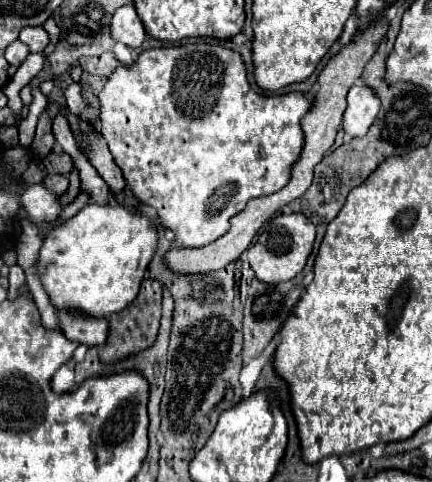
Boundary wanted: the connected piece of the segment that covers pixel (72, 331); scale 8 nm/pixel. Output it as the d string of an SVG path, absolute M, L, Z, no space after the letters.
M58 315L62 333L78 343L88 347L100 347L108 337L108 321L106 319L88 319L84 315Z

